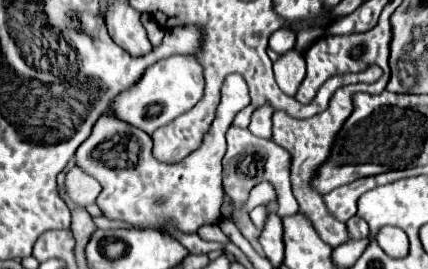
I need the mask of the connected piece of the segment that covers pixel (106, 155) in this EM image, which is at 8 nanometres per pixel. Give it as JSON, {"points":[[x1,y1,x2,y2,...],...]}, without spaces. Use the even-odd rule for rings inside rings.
{"points":[[239,74,227,76,217,116,207,130,203,144,177,164,159,162,151,154,151,136,109,112,97,120,91,136,77,148,75,164,101,184,97,206,107,218,125,220,143,228,157,228,167,222,183,232,197,232,201,226,219,224,221,220,221,158,225,152,225,132,249,102,251,98,245,80],[157,200,165,202,157,204]]}

